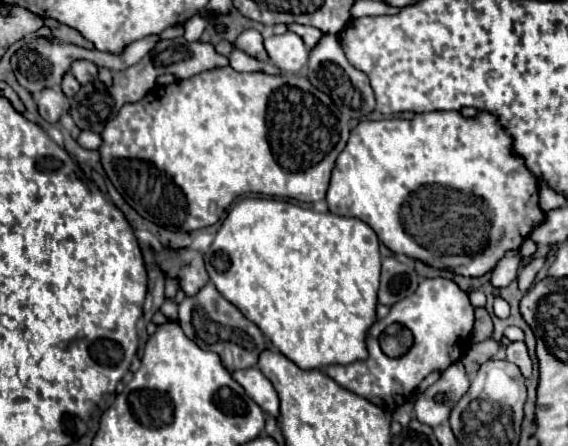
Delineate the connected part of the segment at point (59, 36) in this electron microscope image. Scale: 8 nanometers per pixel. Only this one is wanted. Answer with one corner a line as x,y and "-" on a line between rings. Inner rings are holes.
47,18
45,24
49,26
49,30
51,30
51,34
53,34
55,40
71,42
71,44
75,44
75,46
83,46
83,48
93,48
93,44
91,44
89,40
85,40
85,38
83,38
75,28
65,26
65,24
61,24
61,22
53,20
53,18

